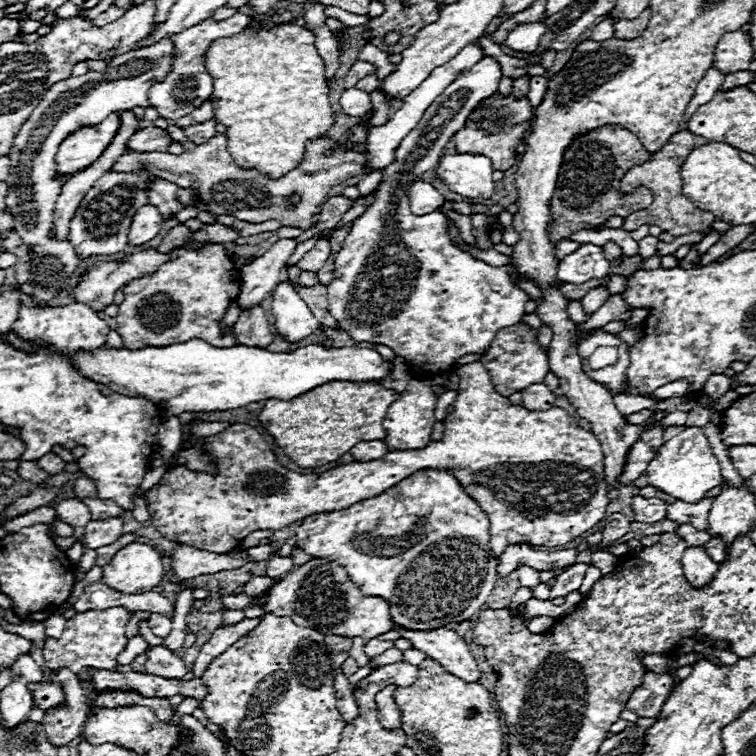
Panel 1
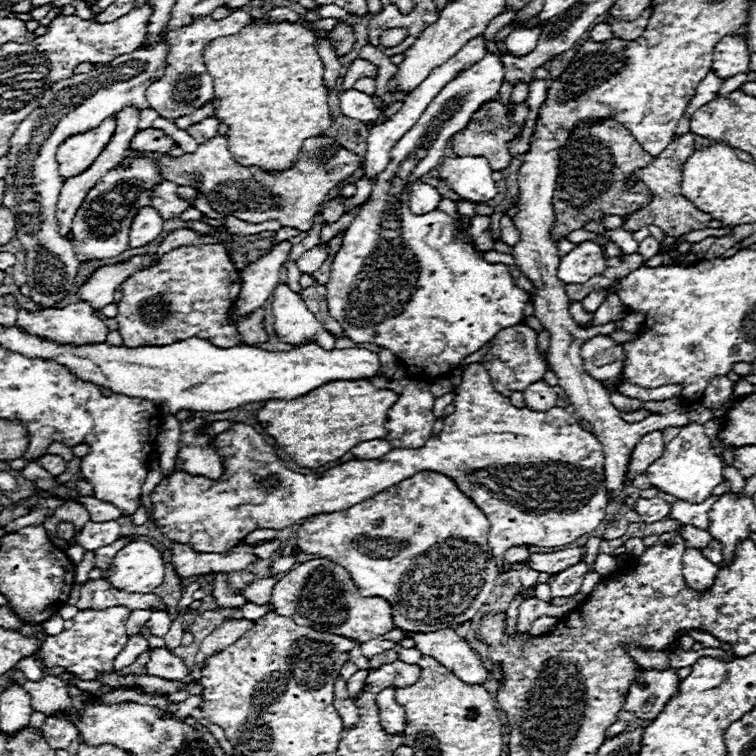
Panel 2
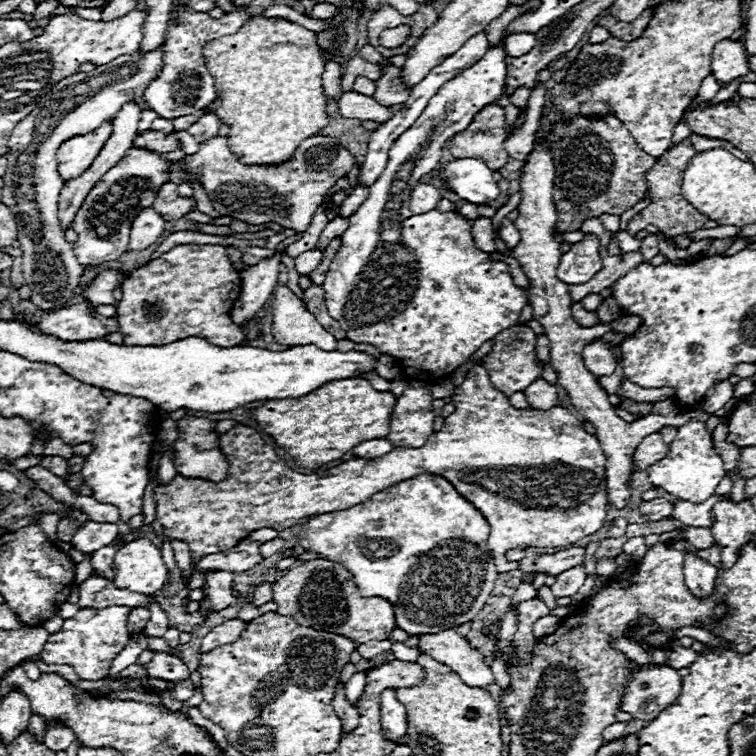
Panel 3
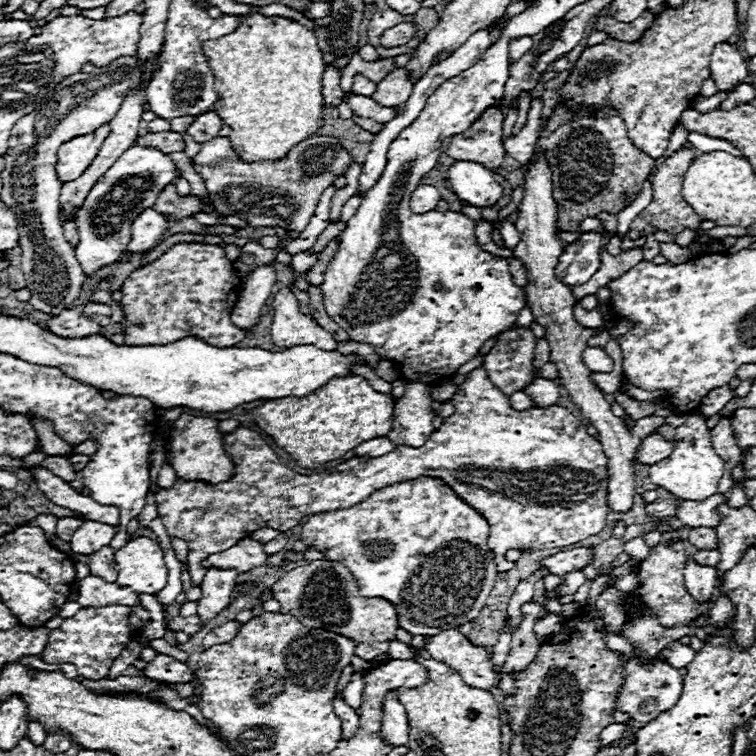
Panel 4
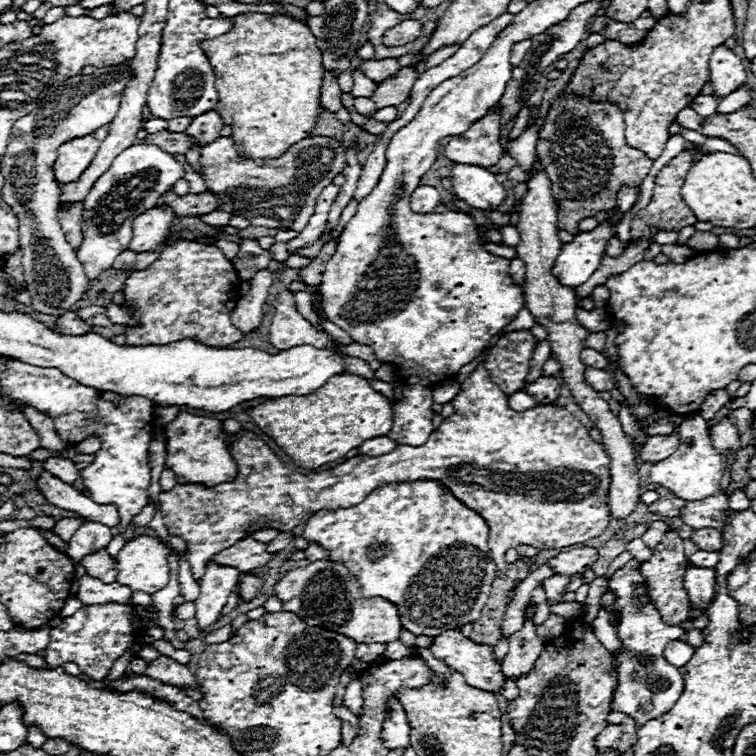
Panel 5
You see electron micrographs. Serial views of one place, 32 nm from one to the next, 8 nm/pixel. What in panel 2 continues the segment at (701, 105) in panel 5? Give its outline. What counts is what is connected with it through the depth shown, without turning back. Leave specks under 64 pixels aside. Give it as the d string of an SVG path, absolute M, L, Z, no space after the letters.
M738 74L738 76L734 76L734 78L728 78L722 86L720 86L720 90L718 90L719 97L725 97L732 92L732 90L738 90L742 84L746 82L746 76L744 74Z

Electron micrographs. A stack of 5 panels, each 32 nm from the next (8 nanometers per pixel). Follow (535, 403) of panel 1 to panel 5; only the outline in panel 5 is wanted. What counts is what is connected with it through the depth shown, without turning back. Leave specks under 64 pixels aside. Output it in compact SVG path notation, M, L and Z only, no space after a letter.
M542 376L526 388L526 392L540 400L540 404L550 404L560 396L560 380L556 376Z

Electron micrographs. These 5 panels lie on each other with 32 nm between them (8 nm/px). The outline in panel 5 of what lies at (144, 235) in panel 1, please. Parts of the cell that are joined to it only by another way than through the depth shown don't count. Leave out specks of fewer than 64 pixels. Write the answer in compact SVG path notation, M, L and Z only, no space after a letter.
M172 208L146 210L132 224L134 236L132 236L132 242L128 244L128 248L136 250L136 252L154 252L158 246L162 246L166 242L174 218L176 218L176 214Z

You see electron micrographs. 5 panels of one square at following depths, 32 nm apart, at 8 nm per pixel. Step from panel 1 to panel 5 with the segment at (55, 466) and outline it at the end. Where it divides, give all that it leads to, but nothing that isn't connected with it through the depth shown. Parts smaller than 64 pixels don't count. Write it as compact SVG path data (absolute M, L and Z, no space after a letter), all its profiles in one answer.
M48 458L44 462L44 468L52 476L58 476L64 484L70 484L70 486L80 478L80 470L76 468L76 464L72 464L72 460L66 460L66 458Z

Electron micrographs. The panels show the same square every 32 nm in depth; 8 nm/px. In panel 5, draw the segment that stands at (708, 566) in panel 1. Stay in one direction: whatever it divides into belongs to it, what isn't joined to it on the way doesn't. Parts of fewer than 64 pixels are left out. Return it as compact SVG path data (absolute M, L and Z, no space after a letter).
M686 568L684 588L690 596L690 616L698 618L706 612L708 604L714 600L716 574L712 568Z

